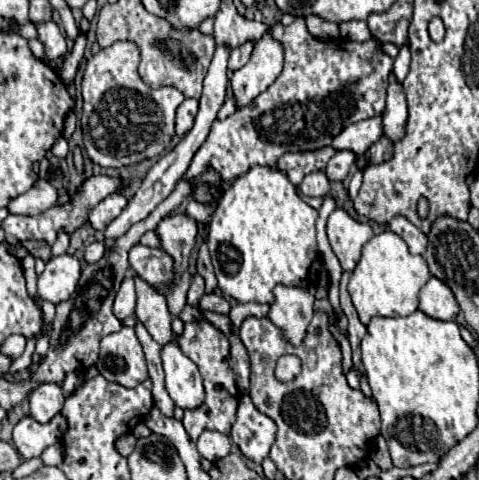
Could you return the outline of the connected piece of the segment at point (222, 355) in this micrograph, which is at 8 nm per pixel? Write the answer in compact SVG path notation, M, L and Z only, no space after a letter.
M200 319L200 321L186 323L182 335L178 335L176 341L178 341L180 349L184 351L184 355L188 355L198 365L200 375L204 379L204 389L206 389L204 403L196 409L184 411L184 419L182 419L184 429L188 431L188 435L192 439L198 439L200 433L206 431L206 429L220 431L220 433L228 435L230 427L236 419L236 407L238 407L238 397L240 397L240 391L236 387L236 377L234 377L234 371L232 371L228 339L210 321Z

